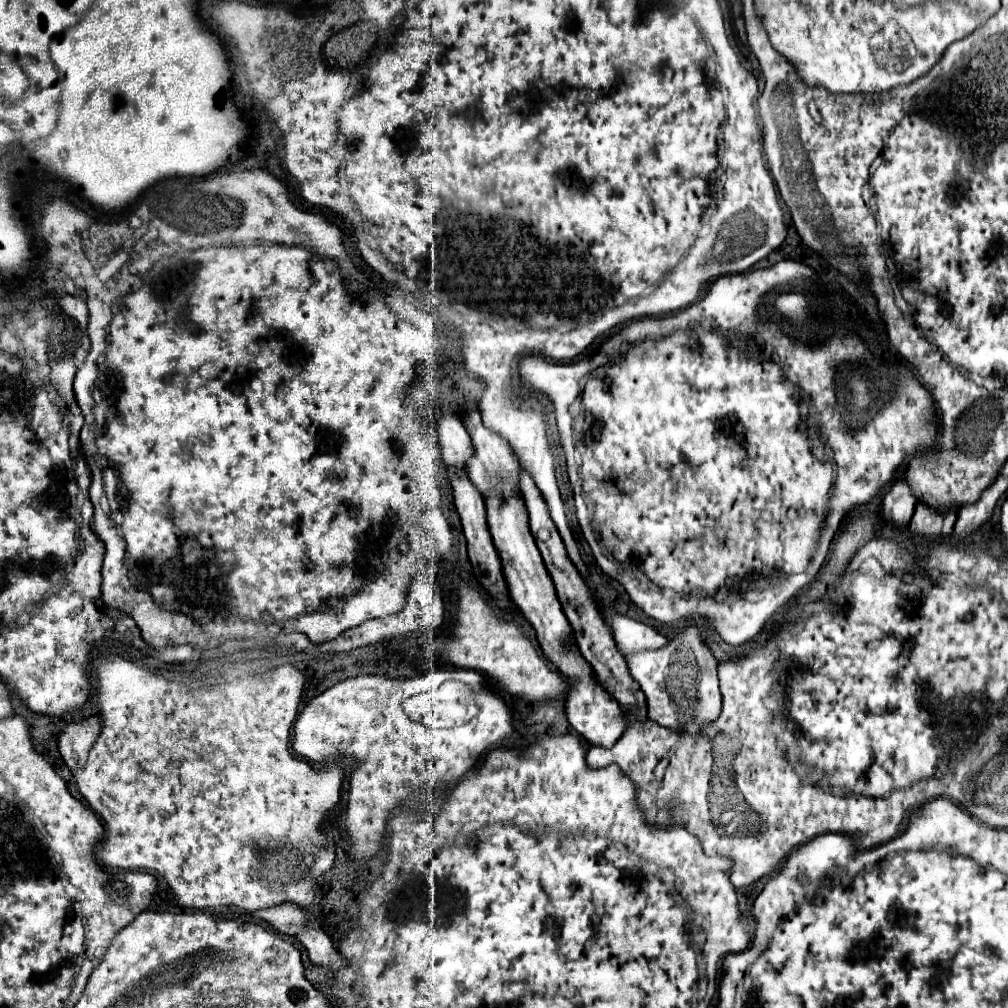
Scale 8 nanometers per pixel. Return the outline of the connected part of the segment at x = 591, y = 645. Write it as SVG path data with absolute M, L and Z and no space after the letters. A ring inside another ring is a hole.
M522 472L522 476L520 476L520 488L522 488L522 498L526 502L528 516L530 516L530 532L534 536L534 540L536 540L536 546L538 546L542 558L544 558L546 568L548 568L552 580L554 580L558 600L562 602L564 614L566 614L566 618L572 624L572 630L574 630L574 636L576 636L576 644L578 644L582 656L592 664L598 682L606 688L608 694L614 696L614 700L624 708L624 712L634 712L636 720L646 720L648 716L646 716L646 706L644 706L640 688L634 682L634 678L630 676L626 660L620 656L620 652L618 652L618 648L614 644L612 632L610 632L608 624L604 622L604 618L602 618L602 614L598 610L598 604L592 598L586 582L582 580L582 576L578 574L576 566L566 556L566 548L562 544L562 538L560 538L554 522L550 520L548 508L546 508L546 504L542 500L538 488L534 486L534 480L526 472Z

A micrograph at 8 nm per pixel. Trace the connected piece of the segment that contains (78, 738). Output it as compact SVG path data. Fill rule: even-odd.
M92 716L88 720L66 724L64 732L58 734L58 750L72 772L84 766L90 748L100 736L100 728L102 720Z

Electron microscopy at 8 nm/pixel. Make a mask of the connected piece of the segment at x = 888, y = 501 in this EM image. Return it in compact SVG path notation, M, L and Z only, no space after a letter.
M900 480L884 496L882 520L894 524L896 528L908 526L908 522L914 514L914 506L916 506L916 498L910 494L910 488L908 488L906 480Z

